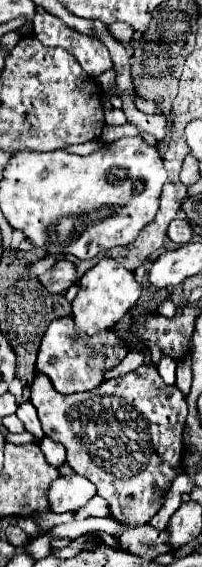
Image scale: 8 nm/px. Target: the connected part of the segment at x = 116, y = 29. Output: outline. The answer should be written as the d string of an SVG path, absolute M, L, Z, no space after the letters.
M115 22L108 26L113 36L127 48L130 45L134 30L131 26L122 22Z

